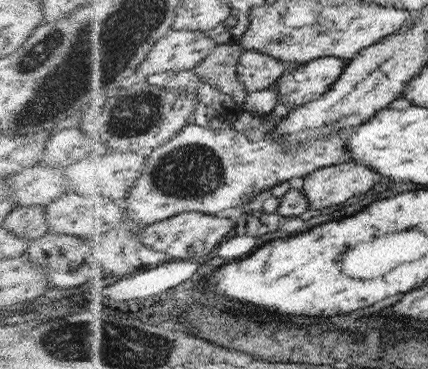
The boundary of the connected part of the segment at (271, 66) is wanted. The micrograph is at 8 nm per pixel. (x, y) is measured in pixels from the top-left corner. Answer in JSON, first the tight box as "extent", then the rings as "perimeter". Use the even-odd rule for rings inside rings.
{"extent":[238,50,289,93],"perimeter":[[[247,50],[241,56],[238,70],[238,78],[250,93],[255,93],[273,88],[289,70],[289,65],[272,55]]]}

